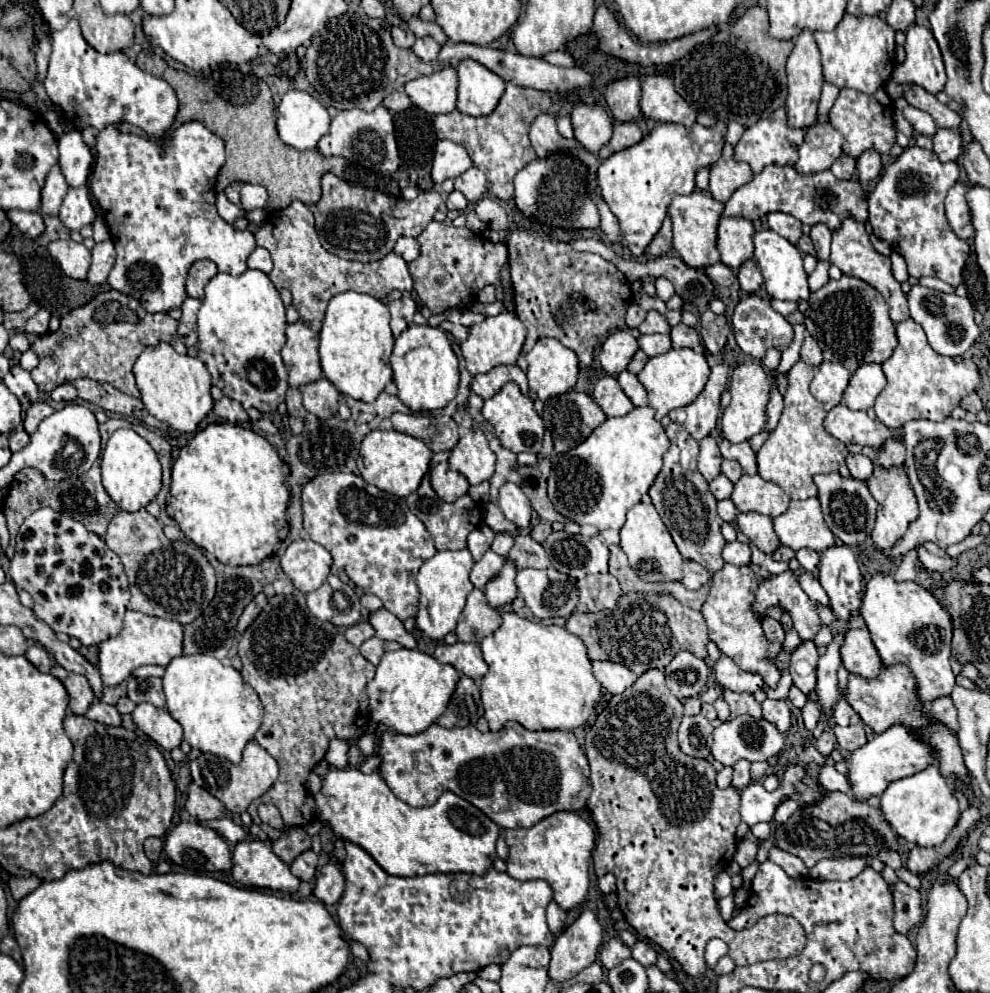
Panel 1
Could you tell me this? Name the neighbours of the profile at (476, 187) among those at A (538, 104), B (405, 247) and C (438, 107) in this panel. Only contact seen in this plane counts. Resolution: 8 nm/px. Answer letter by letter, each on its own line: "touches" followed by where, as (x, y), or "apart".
A: touches (485, 177)
B: apart
C: apart

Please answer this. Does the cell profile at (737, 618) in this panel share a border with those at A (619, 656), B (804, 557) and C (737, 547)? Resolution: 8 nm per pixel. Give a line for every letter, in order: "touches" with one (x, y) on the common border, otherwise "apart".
A: touches (707, 626)
B: apart
C: touches (737, 564)

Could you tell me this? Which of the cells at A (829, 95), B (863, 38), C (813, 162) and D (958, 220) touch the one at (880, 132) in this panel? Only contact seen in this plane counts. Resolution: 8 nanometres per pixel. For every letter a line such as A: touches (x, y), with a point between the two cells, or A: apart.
A: touches (832, 106)
B: touches (860, 91)
C: touches (840, 134)
D: apart

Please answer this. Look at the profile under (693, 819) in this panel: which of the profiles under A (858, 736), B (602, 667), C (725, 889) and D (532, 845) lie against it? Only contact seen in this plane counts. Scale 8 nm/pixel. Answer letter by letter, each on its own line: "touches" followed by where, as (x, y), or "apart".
A: apart
B: touches (626, 687)
C: touches (714, 881)
D: touches (595, 836)

